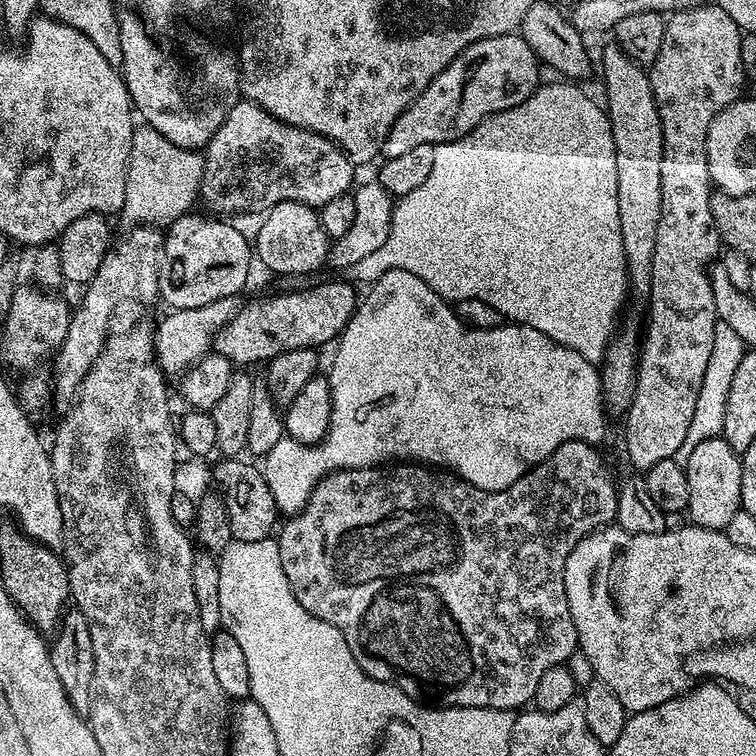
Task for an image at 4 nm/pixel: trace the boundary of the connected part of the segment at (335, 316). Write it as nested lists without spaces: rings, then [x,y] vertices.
[[[328,280],[313,288],[264,296],[261,300],[250,301],[245,308],[244,305],[237,307],[234,318],[217,330],[214,350],[230,358],[233,365],[248,366],[244,364],[263,365],[286,350],[319,349],[320,344],[331,345],[356,313],[358,292],[356,296],[357,285],[352,284]]]

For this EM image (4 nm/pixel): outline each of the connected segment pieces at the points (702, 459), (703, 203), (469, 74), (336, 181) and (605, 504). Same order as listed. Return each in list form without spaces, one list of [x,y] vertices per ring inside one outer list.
[[[723,435],[714,438],[706,438],[704,442],[698,442],[690,454],[690,458],[684,464],[686,482],[690,482],[690,502],[686,509],[686,516],[697,528],[714,528],[723,530],[728,525],[730,518],[740,509],[742,498],[742,466],[741,457],[724,441]]]
[[[714,2],[697,3],[695,8],[682,8],[667,17],[662,38],[662,50],[650,66],[652,89],[662,122],[664,157],[662,158],[662,218],[658,218],[658,238],[654,242],[654,266],[650,278],[648,333],[643,333],[640,363],[636,374],[636,389],[624,423],[624,452],[637,473],[647,472],[650,466],[675,457],[678,446],[686,442],[686,430],[694,419],[694,406],[706,365],[714,350],[716,307],[714,292],[706,269],[721,255],[722,245],[714,214],[710,214],[710,198],[714,185],[706,158],[706,138],[710,122],[726,106],[741,99],[746,85],[742,70],[742,42],[740,27]]]
[[[518,34],[474,42],[465,52],[460,52],[442,74],[432,79],[419,98],[396,119],[394,126],[390,126],[390,134],[384,139],[383,159],[401,156],[413,146],[462,139],[488,116],[526,102],[542,83],[540,71],[540,60]]]
[[[246,99],[237,100],[226,114],[222,126],[210,138],[203,149],[204,177],[200,183],[199,199],[209,213],[232,218],[235,212],[257,212],[274,207],[278,202],[298,202],[308,204],[319,210],[330,198],[345,195],[353,187],[352,171],[354,165],[348,155],[330,138],[308,128],[299,128],[293,124],[274,118],[262,106]]]
[[[571,440],[562,446],[558,446],[558,450],[554,450],[554,454],[547,456],[541,464],[534,465],[527,474],[522,478],[518,478],[518,482],[514,482],[514,486],[506,486],[506,490],[498,490],[497,492],[482,490],[478,486],[466,482],[461,476],[457,476],[451,471],[437,470],[435,467],[425,466],[419,462],[396,462],[391,466],[377,466],[375,468],[343,468],[337,472],[331,472],[329,476],[322,477],[318,482],[318,486],[314,486],[314,490],[310,494],[310,498],[302,511],[297,512],[294,516],[287,517],[279,529],[278,554],[282,558],[282,570],[286,574],[286,582],[290,582],[292,593],[298,598],[301,606],[306,610],[310,610],[310,614],[314,614],[318,618],[330,622],[342,634],[342,638],[346,638],[346,646],[350,646],[350,650],[354,654],[358,666],[367,676],[375,680],[381,680],[387,684],[397,684],[410,699],[431,702],[436,706],[447,706],[450,708],[523,709],[527,705],[524,703],[534,701],[534,690],[538,690],[538,681],[542,679],[542,674],[546,674],[546,670],[550,670],[556,664],[567,662],[573,652],[577,651],[578,648],[576,631],[574,630],[574,618],[570,618],[570,606],[566,602],[566,586],[564,585],[566,558],[570,558],[570,550],[574,550],[574,546],[578,546],[578,542],[582,542],[582,538],[586,538],[598,528],[611,525],[616,519],[618,484],[617,481],[612,481],[612,472],[604,465],[604,460],[600,457],[600,451],[601,449],[595,444],[587,444],[581,440]]]

